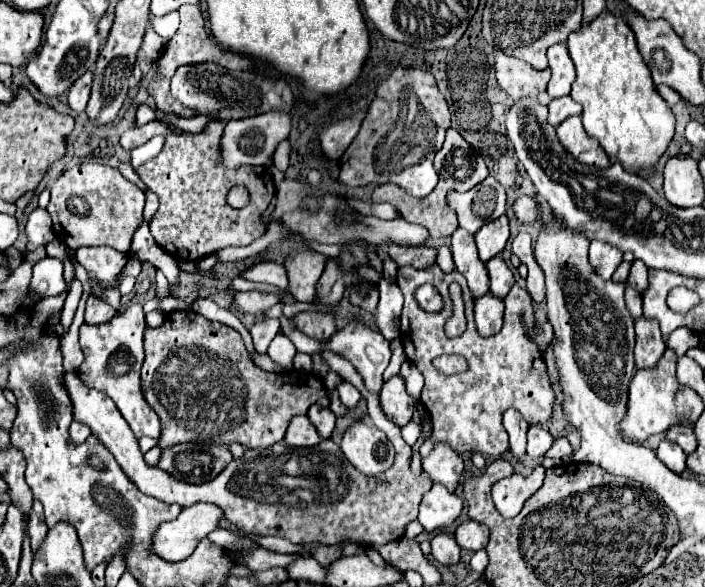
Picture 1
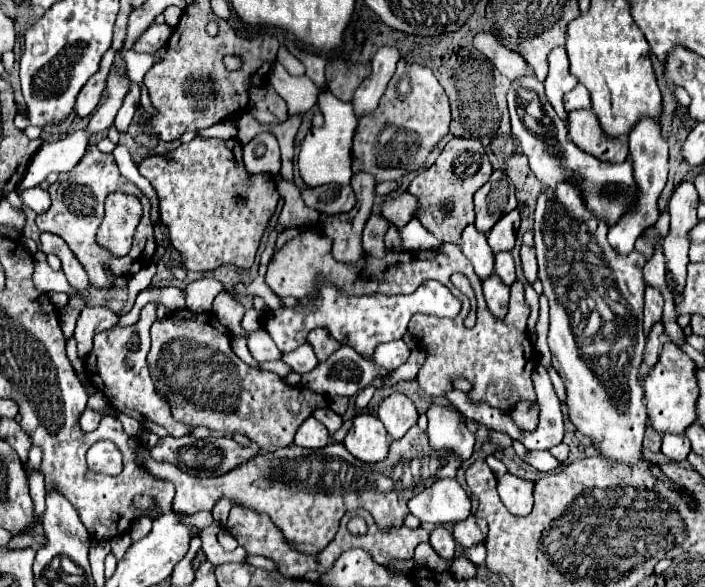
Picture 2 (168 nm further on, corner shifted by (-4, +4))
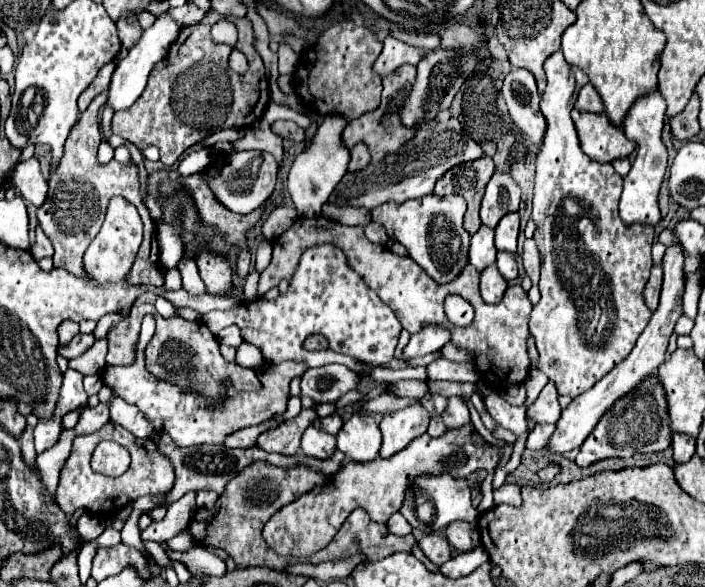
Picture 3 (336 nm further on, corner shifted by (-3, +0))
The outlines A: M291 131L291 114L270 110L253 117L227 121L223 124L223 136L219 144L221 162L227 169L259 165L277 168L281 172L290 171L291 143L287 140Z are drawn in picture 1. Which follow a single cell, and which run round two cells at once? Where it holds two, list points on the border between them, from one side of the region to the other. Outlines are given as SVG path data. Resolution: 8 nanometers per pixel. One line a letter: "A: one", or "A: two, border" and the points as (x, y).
A: two, border (286, 140), (282, 140), (275, 147), (272, 154), (273, 166)

